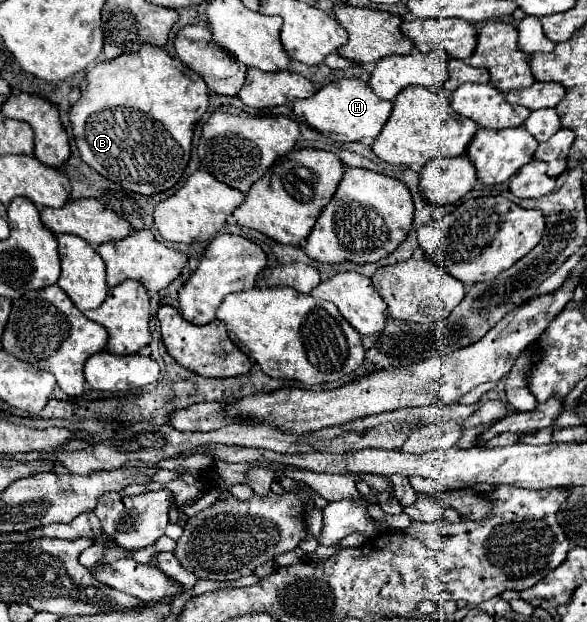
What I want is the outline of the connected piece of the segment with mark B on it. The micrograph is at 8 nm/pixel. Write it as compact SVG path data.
M143 45L137 53L123 53L113 61L91 67L81 83L81 99L71 107L69 119L73 133L77 133L79 155L89 167L127 191L153 195L179 183L191 157L193 127L207 113L207 107L209 91L197 73L169 57L161 47Z

